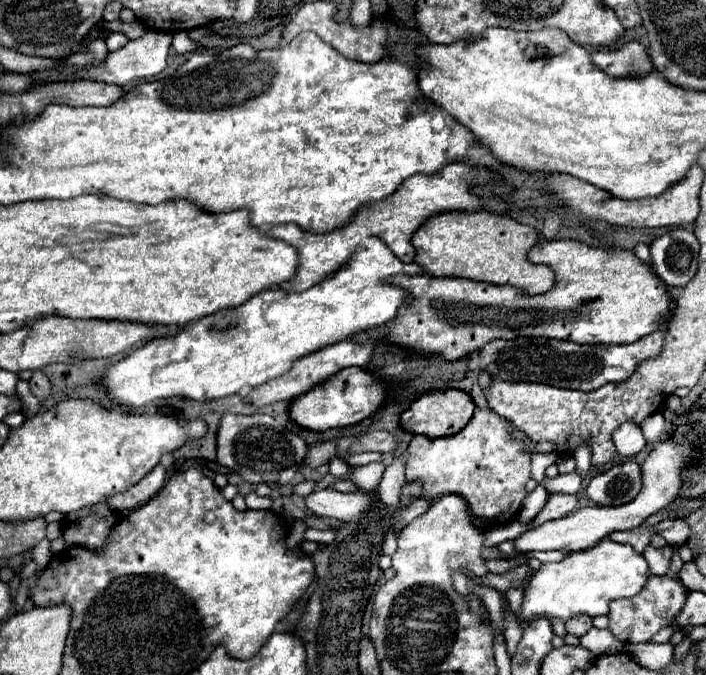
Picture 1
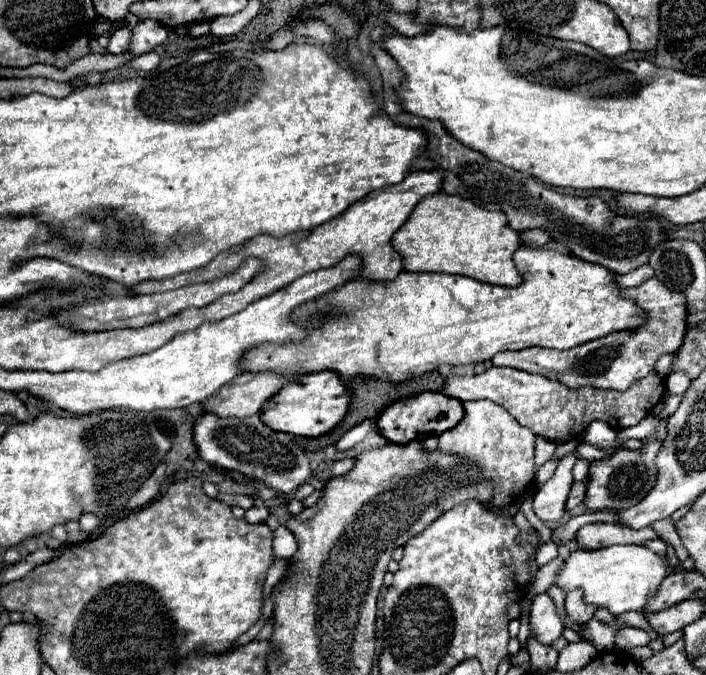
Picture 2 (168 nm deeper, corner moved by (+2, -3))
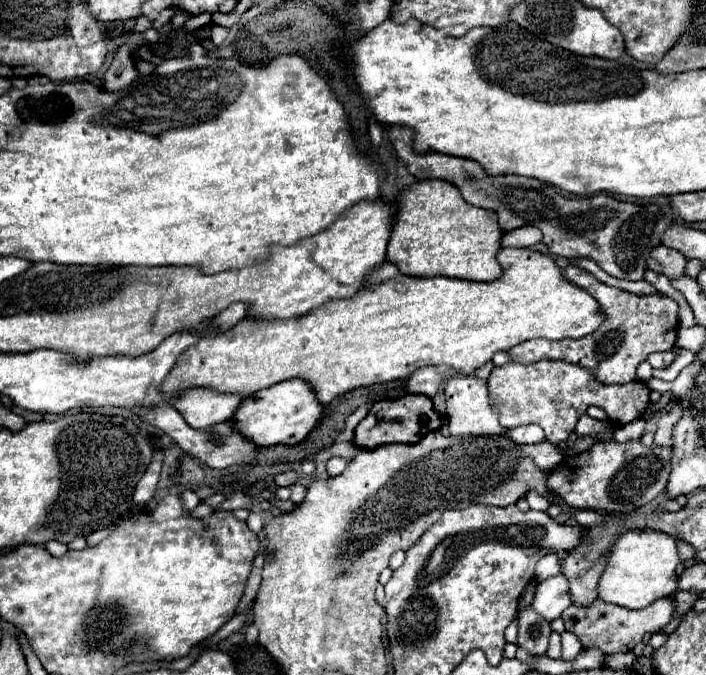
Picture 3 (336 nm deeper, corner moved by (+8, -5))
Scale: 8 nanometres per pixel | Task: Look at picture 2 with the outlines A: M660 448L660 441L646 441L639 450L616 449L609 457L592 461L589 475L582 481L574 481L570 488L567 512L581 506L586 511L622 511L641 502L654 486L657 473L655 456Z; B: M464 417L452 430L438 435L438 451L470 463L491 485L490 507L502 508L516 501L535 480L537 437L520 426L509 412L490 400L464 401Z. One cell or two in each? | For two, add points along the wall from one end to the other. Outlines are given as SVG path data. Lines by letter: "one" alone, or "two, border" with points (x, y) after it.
A: two, border (589, 475), (587, 488), (582, 499), (583, 505)
B: one

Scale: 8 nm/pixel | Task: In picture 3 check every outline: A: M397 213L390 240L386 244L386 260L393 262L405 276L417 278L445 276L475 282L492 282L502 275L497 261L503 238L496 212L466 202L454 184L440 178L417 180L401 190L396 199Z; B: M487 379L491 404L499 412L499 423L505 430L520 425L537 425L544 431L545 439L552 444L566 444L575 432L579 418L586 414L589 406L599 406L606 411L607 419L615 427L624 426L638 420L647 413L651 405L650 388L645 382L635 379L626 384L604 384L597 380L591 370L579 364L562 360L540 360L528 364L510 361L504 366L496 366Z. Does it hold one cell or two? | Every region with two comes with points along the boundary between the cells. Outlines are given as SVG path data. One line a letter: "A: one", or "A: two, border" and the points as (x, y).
A: one
B: one

